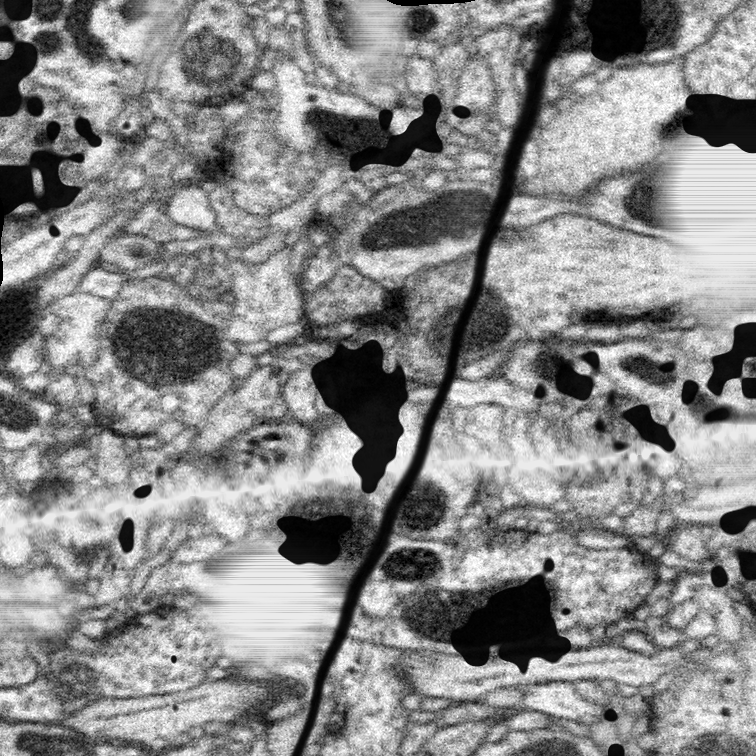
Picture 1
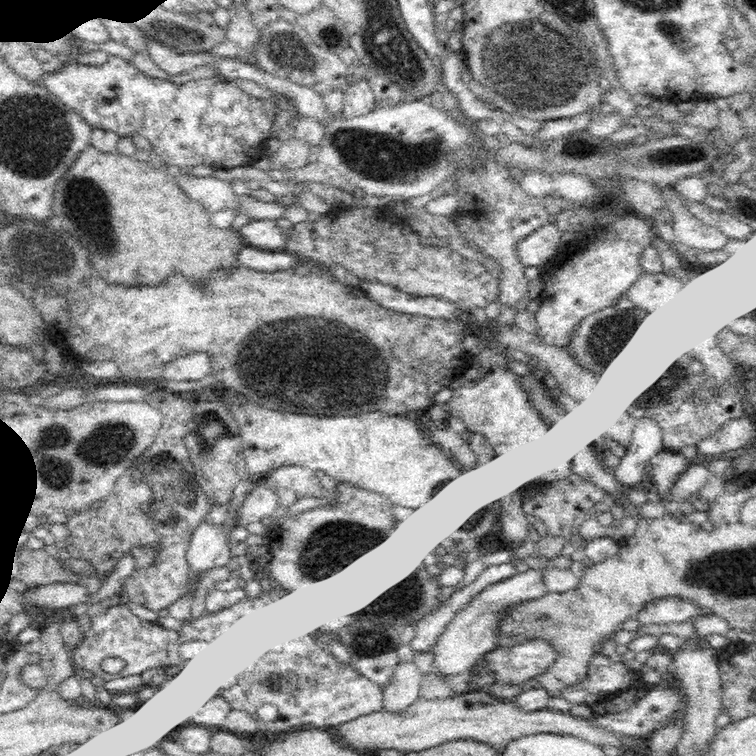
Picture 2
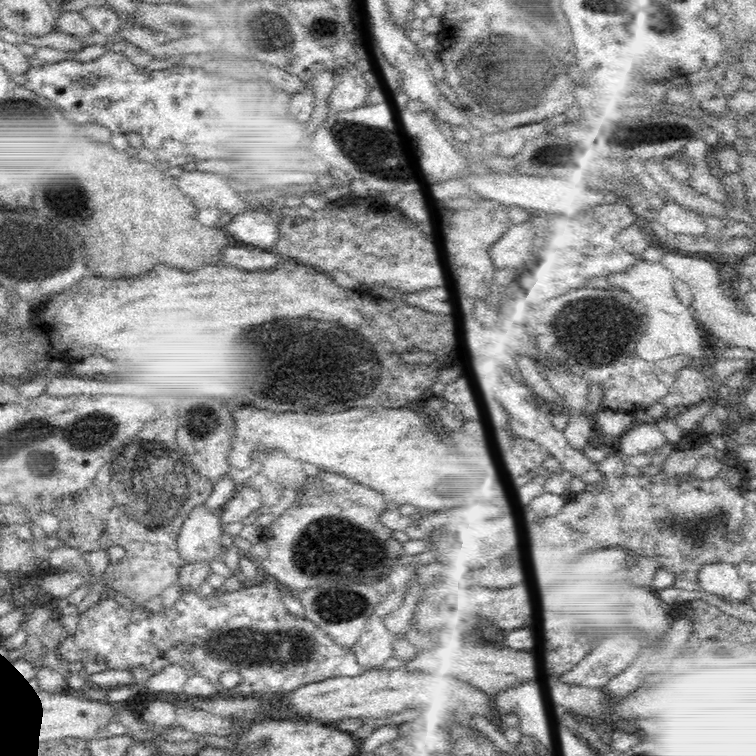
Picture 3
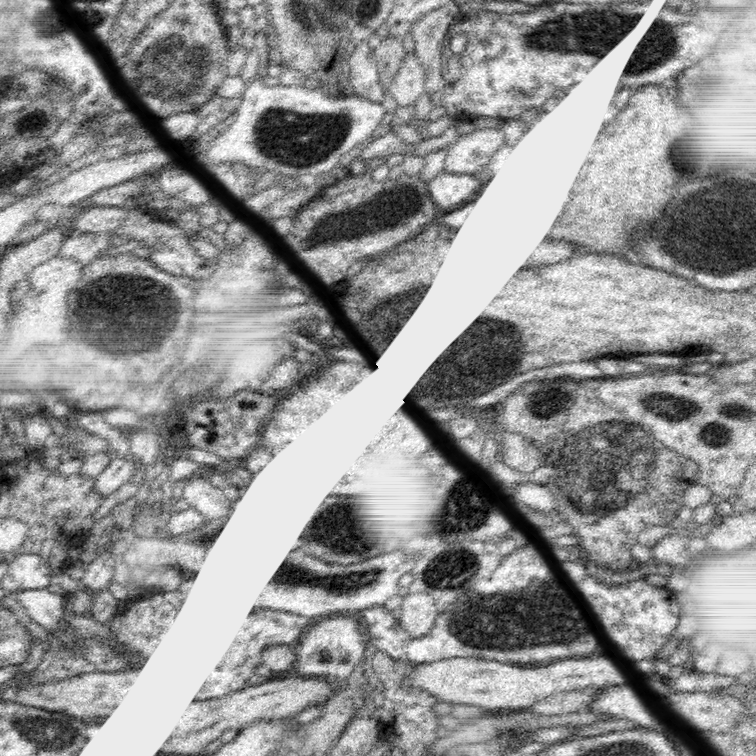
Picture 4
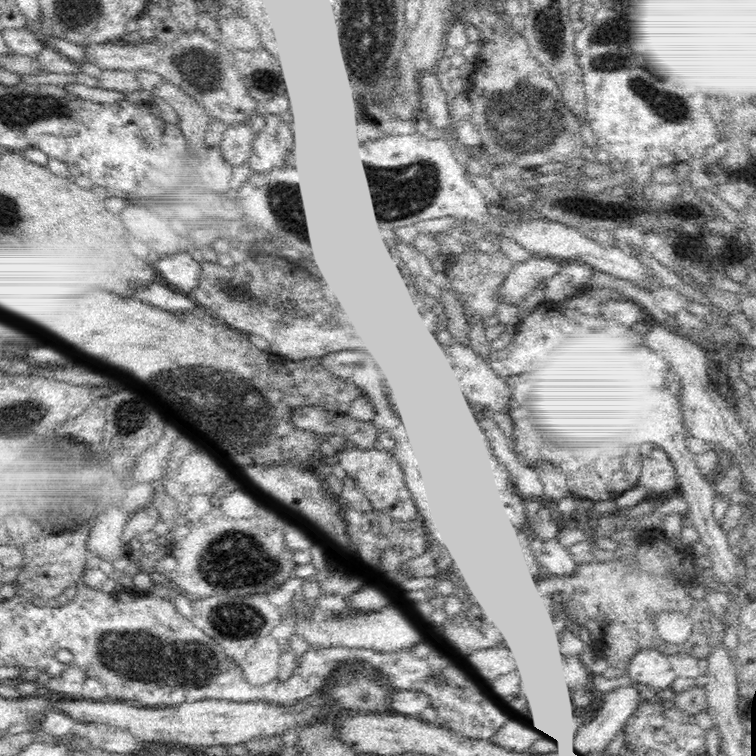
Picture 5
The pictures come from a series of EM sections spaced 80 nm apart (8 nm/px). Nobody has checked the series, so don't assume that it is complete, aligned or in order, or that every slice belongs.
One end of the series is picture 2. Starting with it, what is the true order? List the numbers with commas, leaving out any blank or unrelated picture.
2, 3, 5, 4, 1

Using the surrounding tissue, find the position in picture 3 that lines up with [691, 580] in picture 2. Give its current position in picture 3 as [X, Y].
[642, 537]

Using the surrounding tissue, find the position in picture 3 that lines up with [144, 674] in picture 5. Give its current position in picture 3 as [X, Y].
[248, 661]

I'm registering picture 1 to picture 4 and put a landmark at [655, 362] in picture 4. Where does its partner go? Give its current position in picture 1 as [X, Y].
[635, 328]

